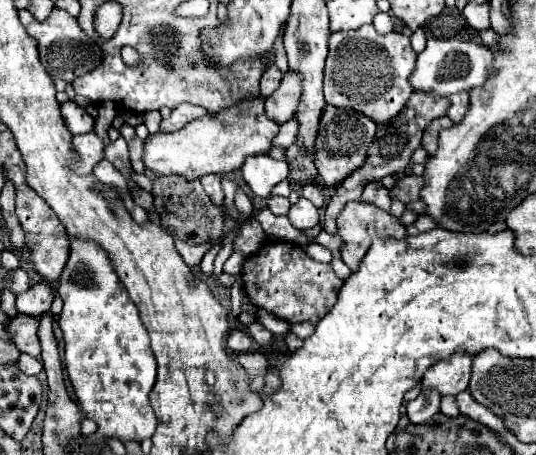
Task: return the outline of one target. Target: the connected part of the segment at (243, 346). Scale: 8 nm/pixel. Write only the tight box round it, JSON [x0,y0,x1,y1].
[226,330,250,354]

